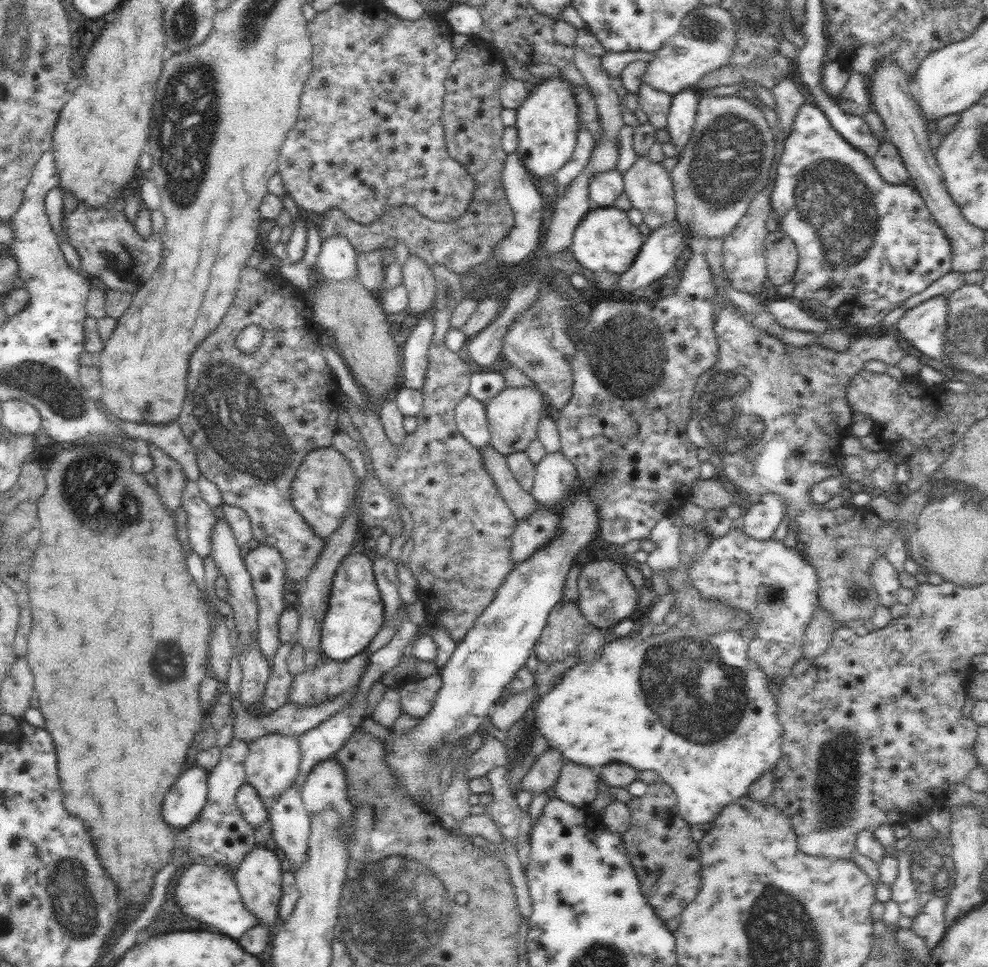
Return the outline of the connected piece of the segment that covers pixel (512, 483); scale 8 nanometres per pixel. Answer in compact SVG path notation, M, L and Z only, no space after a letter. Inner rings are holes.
M491 443L480 447L479 450L480 454L482 454L485 470L492 478L502 498L508 503L512 515L516 517L517 521L526 519L532 511L538 509L537 500L531 493L522 490L518 480L510 471L508 463L506 463L506 457L500 454Z

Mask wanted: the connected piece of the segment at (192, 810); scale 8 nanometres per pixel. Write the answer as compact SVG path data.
M200 765L190 766L170 788L164 800L164 818L179 831L184 830L202 813L208 800L209 772Z

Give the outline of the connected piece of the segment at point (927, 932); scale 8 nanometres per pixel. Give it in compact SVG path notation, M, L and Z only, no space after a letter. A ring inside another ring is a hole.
M934 895L930 901L922 907L922 911L912 919L912 929L926 942L926 946L935 948L944 933L946 933L946 921L944 921L944 908L946 897Z

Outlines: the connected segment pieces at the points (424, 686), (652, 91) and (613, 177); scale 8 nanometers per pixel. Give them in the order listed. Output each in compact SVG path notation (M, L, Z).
M440 672L418 681L406 682L400 688L400 705L402 712L422 719L434 706L434 700L441 688Z
M642 83L639 96L640 109L647 115L649 123L658 131L666 127L673 95Z
M616 168L612 171L596 173L588 183L588 192L594 206L614 205L618 196L624 192L623 173L619 173Z

